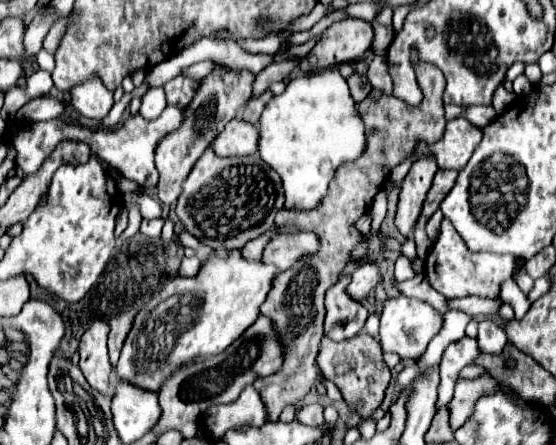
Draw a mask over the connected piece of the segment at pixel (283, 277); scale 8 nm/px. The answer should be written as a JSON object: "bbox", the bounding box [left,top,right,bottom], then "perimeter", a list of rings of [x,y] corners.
{"bbox":[254,50,446,422],"perimeter":[[[416,50],[412,51],[410,59],[417,82],[423,89],[424,102],[420,106],[408,106],[398,98],[382,96],[382,92],[372,90],[362,102],[358,102],[358,114],[364,122],[364,134],[366,134],[364,154],[354,162],[344,162],[336,170],[328,186],[328,194],[320,200],[316,208],[302,212],[282,210],[280,218],[276,218],[276,224],[282,226],[280,232],[300,232],[300,230],[318,232],[322,248],[318,250],[316,256],[306,256],[306,260],[300,260],[294,268],[280,272],[274,280],[274,288],[270,290],[266,302],[260,308],[262,314],[272,320],[278,340],[284,348],[282,368],[254,382],[254,388],[260,392],[270,412],[270,420],[274,422],[278,420],[280,412],[286,406],[300,406],[302,398],[308,394],[308,390],[314,386],[316,378],[320,376],[316,368],[316,354],[320,350],[320,340],[324,336],[322,328],[322,320],[326,314],[324,292],[338,280],[340,272],[350,262],[352,250],[360,242],[360,234],[356,232],[354,222],[368,210],[374,194],[382,188],[382,182],[390,174],[390,168],[400,160],[404,160],[406,156],[410,156],[418,140],[434,142],[444,132],[446,126],[444,106],[442,106],[444,76],[434,64],[420,61]]]}

